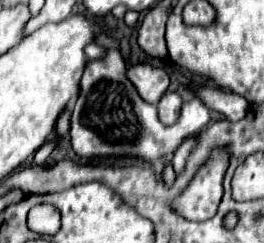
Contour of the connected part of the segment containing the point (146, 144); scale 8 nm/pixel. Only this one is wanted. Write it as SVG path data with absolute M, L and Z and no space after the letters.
M107 49L101 59L87 63L81 77L81 91L71 115L69 135L73 151L87 159L103 155L143 157L153 165L155 173L161 175L175 149L211 121L211 111L199 99L191 99L183 105L179 121L171 127L165 127L157 119L157 109L137 95L129 79L125 77L125 69L127 67L117 49Z

